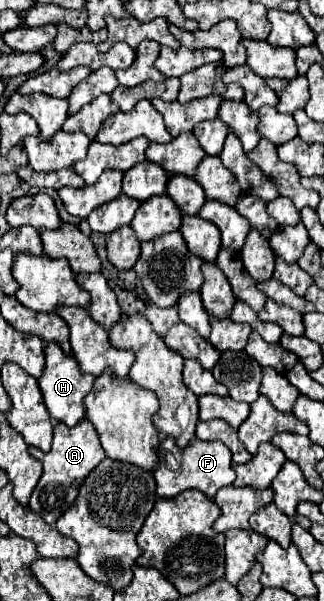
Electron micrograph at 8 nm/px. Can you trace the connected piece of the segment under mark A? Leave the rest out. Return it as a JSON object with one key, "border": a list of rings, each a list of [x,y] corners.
{"border":[[[87,419],[81,421],[79,425],[75,425],[73,429],[57,423],[55,431],[53,431],[51,451],[41,453],[39,449],[29,447],[29,455],[43,463],[43,475],[31,493],[29,509],[33,509],[37,515],[41,515],[49,525],[55,525],[57,517],[61,517],[61,513],[65,513],[65,509],[69,509],[69,505],[73,505],[73,501],[77,499],[77,489],[81,487],[81,481],[85,481],[85,477],[107,457],[99,443],[97,431],[93,429],[93,425]]]}

